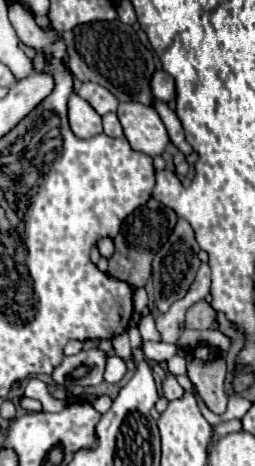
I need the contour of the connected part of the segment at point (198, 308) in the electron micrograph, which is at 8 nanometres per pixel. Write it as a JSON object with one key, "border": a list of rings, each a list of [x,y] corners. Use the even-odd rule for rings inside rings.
{"border":[[[197,301],[187,309],[185,325],[187,327],[217,327],[215,309],[207,301]]]}

